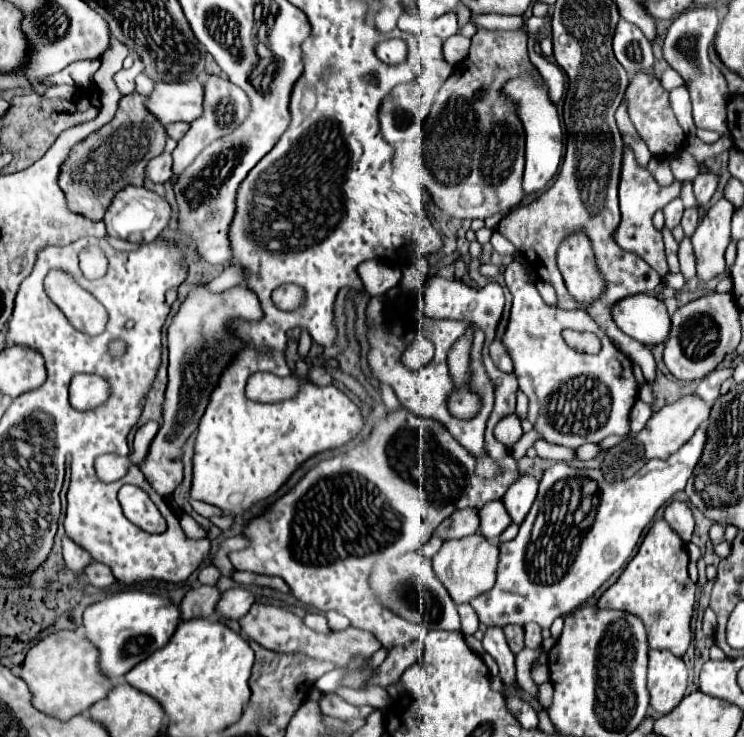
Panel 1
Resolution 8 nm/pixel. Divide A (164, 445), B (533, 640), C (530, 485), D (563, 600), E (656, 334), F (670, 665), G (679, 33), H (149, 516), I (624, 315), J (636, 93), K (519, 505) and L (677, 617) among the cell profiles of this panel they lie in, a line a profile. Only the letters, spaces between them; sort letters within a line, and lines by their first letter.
A
B
C K
D
E I
F
G
H
J
L

